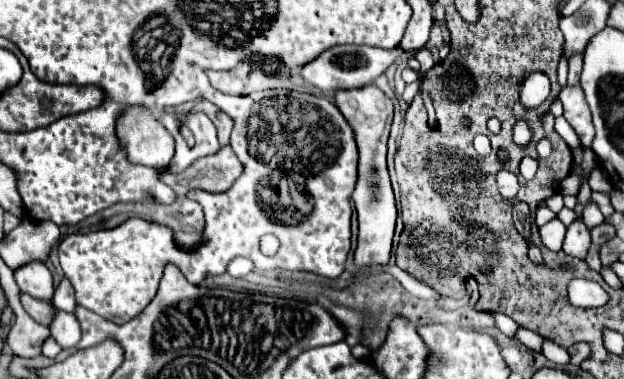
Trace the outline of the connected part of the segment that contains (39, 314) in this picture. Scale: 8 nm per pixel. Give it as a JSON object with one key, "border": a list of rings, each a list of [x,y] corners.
{"border":[[[20,294],[20,300],[22,300],[22,306],[24,310],[42,326],[50,326],[54,316],[56,316],[56,308],[52,304],[46,304],[42,300],[34,300],[32,296],[26,296],[26,294]]]}

